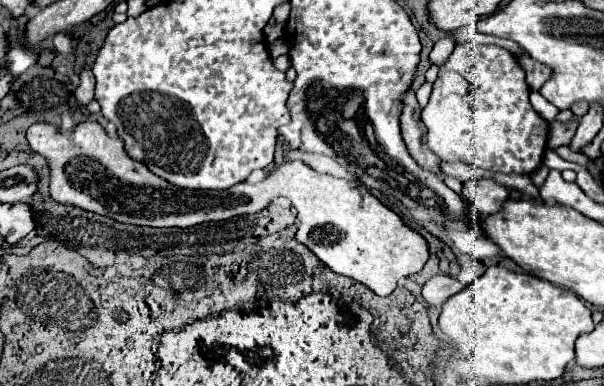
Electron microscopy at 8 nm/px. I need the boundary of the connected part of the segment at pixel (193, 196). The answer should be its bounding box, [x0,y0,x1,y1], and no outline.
[27,120,429,296]

